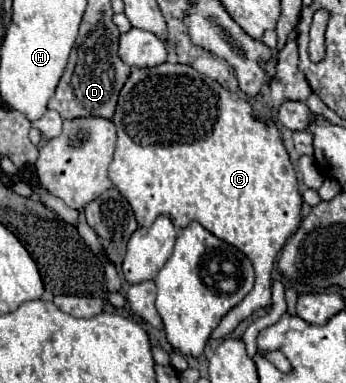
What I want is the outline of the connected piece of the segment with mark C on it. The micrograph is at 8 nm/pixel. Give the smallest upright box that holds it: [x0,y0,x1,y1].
[109,63,303,339]

